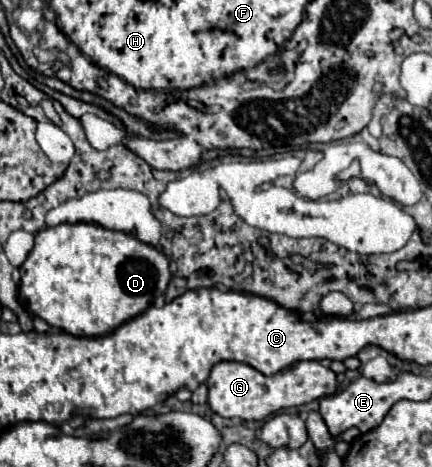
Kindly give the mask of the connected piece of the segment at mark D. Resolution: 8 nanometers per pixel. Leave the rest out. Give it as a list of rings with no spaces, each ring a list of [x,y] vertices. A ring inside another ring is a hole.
[[[66,222],[54,228],[42,228],[34,236],[34,248],[28,254],[26,262],[20,266],[18,296],[30,314],[40,316],[52,328],[80,338],[90,338],[110,334],[118,326],[122,326],[122,322],[128,322],[130,318],[142,314],[154,302],[154,298],[166,292],[170,276],[170,262],[158,248],[140,242],[130,234],[112,232],[98,224]]]

